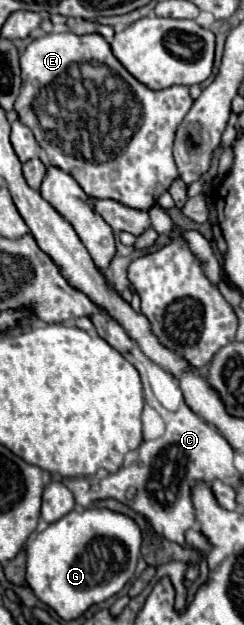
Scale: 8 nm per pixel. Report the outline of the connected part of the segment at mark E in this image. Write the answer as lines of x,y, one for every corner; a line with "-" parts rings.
52,32
28,44
20,56
22,88
16,100
20,122
26,124
48,156
50,166
68,172
92,198
112,198
130,208
148,210
178,178
172,142
178,124
192,106
188,88
172,86
160,92
140,84
112,54
100,34
78,36

